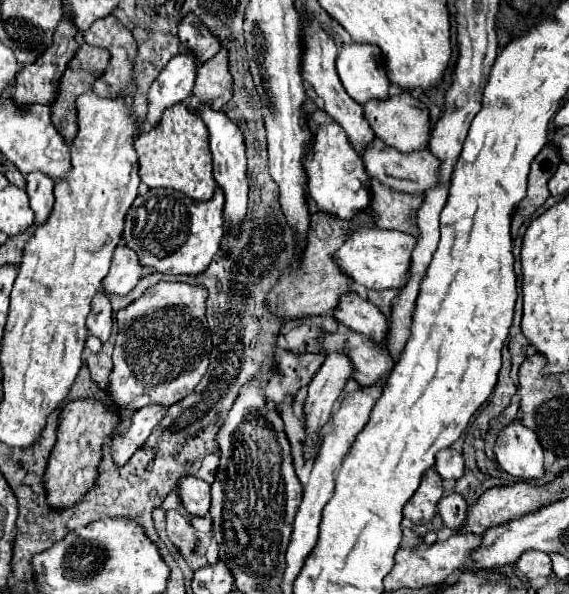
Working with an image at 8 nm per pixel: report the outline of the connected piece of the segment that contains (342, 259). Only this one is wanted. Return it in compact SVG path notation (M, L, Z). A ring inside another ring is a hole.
M362 227L348 237L348 241L334 255L334 259L340 263L340 269L358 285L364 285L368 289L402 289L410 277L414 247L416 247L414 235L384 231L378 227L370 229Z

